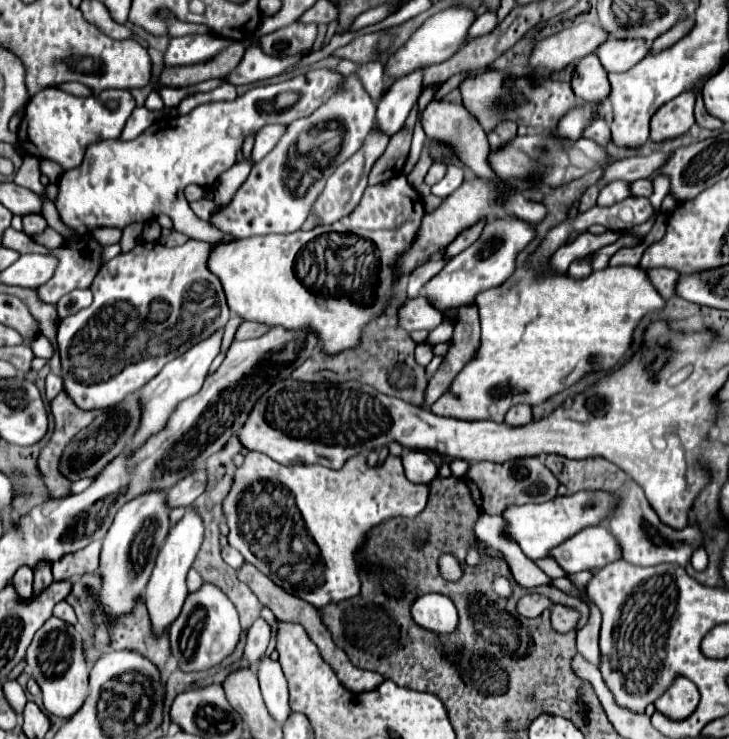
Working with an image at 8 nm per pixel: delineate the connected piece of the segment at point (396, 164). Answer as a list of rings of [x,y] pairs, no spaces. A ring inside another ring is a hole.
[[[417,105],[413,107],[411,115],[407,117],[407,123],[403,125],[403,129],[399,129],[389,139],[385,153],[375,161],[375,167],[371,169],[371,175],[369,175],[371,185],[377,185],[377,183],[383,183],[387,179],[393,179],[395,175],[401,175],[403,165],[405,165],[407,155],[409,155],[409,147],[411,147],[415,117],[417,117]]]

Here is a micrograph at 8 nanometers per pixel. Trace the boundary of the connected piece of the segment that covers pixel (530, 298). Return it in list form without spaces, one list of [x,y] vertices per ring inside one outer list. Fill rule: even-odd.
[[[545,265],[543,271],[519,267],[501,287],[477,293],[475,305],[479,307],[481,319],[481,345],[473,359],[453,379],[447,393],[443,393],[431,409],[435,415],[453,419],[491,419],[503,423],[509,407],[521,401],[535,401],[535,405],[547,401],[555,393],[577,383],[591,371],[591,365],[613,367],[629,347],[639,319],[649,311],[661,309],[665,301],[655,293],[655,287],[651,287],[645,271],[639,267],[605,267],[593,271],[585,279],[573,279]]]

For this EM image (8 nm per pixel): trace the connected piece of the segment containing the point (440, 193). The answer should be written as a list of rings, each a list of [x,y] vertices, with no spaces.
[[[449,165],[447,175],[431,187],[431,193],[437,195],[437,197],[447,197],[455,187],[459,187],[459,183],[463,183],[463,175],[465,175],[465,171],[461,167]]]

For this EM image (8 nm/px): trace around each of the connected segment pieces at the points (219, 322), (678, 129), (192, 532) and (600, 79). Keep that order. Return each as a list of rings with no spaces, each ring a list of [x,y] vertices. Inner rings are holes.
[[[189,239],[185,245],[171,249],[158,242],[143,242],[137,243],[133,251],[121,253],[101,267],[93,281],[93,305],[61,319],[57,329],[63,389],[79,409],[93,411],[119,403],[129,393],[139,391],[169,361],[183,355],[183,351],[199,343],[199,339],[207,339],[211,331],[227,325],[229,307],[219,279],[207,271],[209,253],[211,243],[197,239]],[[131,323],[137,327],[137,335],[145,345],[131,345]]]
[[[683,93],[659,107],[651,117],[651,141],[661,143],[687,133],[695,123],[693,105],[695,93]]]
[[[187,509],[185,517],[169,531],[169,537],[159,551],[153,575],[151,575],[151,579],[147,583],[147,591],[145,591],[145,605],[149,611],[149,619],[151,619],[151,631],[157,637],[163,635],[181,613],[181,607],[189,593],[187,585],[185,585],[185,575],[191,569],[191,563],[201,547],[201,541],[203,541],[203,523],[195,511]]]
[[[595,53],[585,55],[571,77],[573,93],[589,103],[601,103],[609,95],[609,83],[607,83],[607,71],[599,63],[599,57]]]

